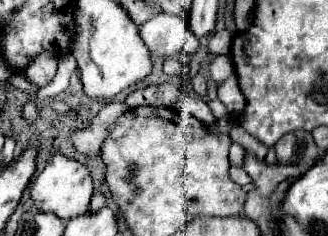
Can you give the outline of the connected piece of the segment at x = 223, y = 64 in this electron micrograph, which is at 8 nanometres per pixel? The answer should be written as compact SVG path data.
M217 55L214 61L209 63L209 79L215 83L225 81L231 73L233 73L233 63L229 59L229 55Z

